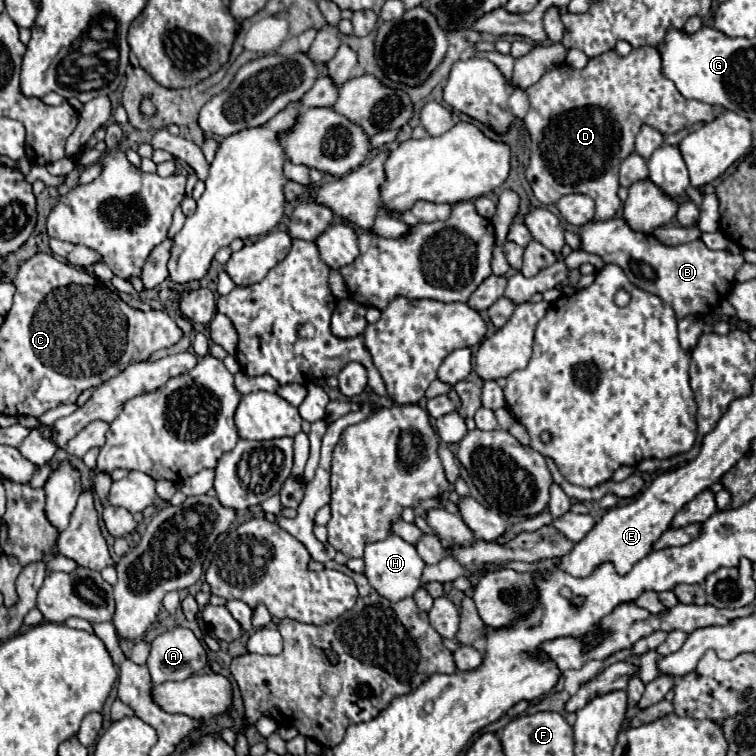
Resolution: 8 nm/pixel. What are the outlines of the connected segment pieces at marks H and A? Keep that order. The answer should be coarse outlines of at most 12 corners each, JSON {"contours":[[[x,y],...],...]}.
{"contours":[[[390,535],[364,549],[370,585],[388,601],[412,597],[424,561]],[[190,629],[150,643],[152,683],[184,681],[208,663]]]}

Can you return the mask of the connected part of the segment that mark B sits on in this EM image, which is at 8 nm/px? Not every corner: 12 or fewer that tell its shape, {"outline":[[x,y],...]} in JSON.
{"outline":[[624,219],[590,221],[582,249],[622,267],[676,319],[710,315],[744,257],[664,245]]}

